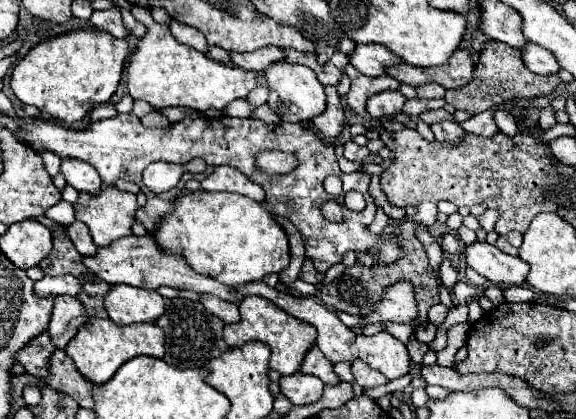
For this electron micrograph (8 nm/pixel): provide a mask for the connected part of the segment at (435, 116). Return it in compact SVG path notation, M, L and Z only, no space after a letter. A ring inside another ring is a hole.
M431 110L431 112L421 112L421 116L419 116L419 120L423 120L425 124L435 124L435 122L441 122L441 120L451 120L453 118L453 114L449 114L447 110Z

